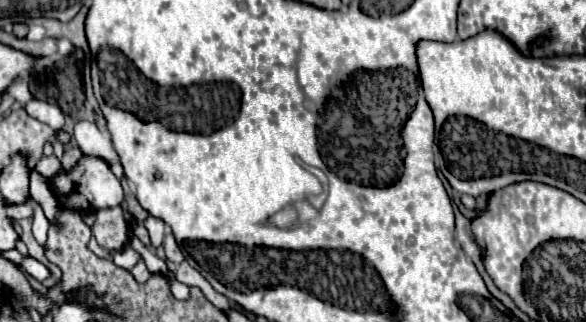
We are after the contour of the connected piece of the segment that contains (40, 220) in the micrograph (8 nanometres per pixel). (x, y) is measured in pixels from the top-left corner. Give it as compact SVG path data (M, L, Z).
M38 203L34 205L32 232L38 243L45 248L50 223Z

